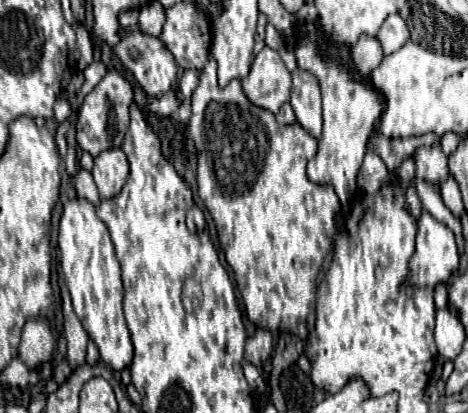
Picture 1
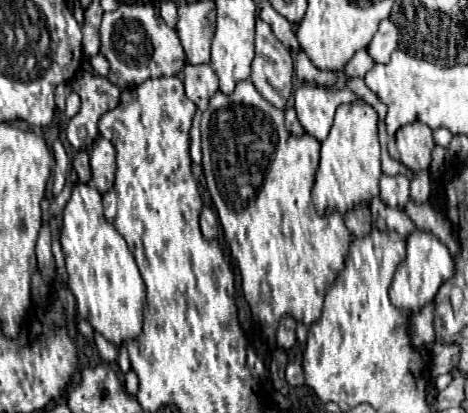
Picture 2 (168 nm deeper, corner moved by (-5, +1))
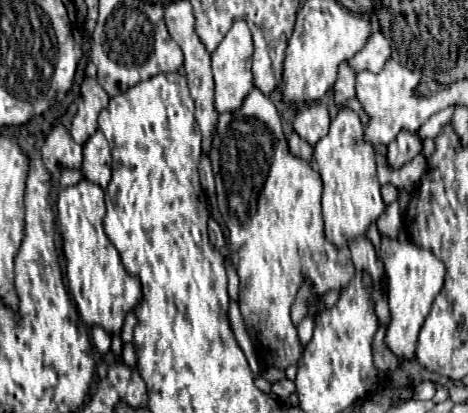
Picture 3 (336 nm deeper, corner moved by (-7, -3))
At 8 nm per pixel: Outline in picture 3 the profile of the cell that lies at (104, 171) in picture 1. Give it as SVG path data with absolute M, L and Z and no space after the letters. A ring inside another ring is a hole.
M97 131L83 145L83 167L81 169L83 169L83 175L91 183L99 185L101 189L107 189L111 181L111 151L101 131Z

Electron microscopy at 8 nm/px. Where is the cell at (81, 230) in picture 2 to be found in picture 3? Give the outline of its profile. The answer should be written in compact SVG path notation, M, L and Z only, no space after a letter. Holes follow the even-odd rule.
M87 179L59 191L57 225L63 237L63 257L67 269L69 291L77 303L81 319L89 327L103 327L109 335L121 335L125 313L141 305L141 283L123 267L119 251L103 231L105 203L103 189Z

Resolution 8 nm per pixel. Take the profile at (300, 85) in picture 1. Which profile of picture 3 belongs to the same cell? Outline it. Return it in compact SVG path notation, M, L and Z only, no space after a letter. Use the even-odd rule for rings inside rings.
M321 101L303 103L297 109L293 129L307 143L317 145L317 141L321 141L329 131L329 109L327 109L327 105Z

